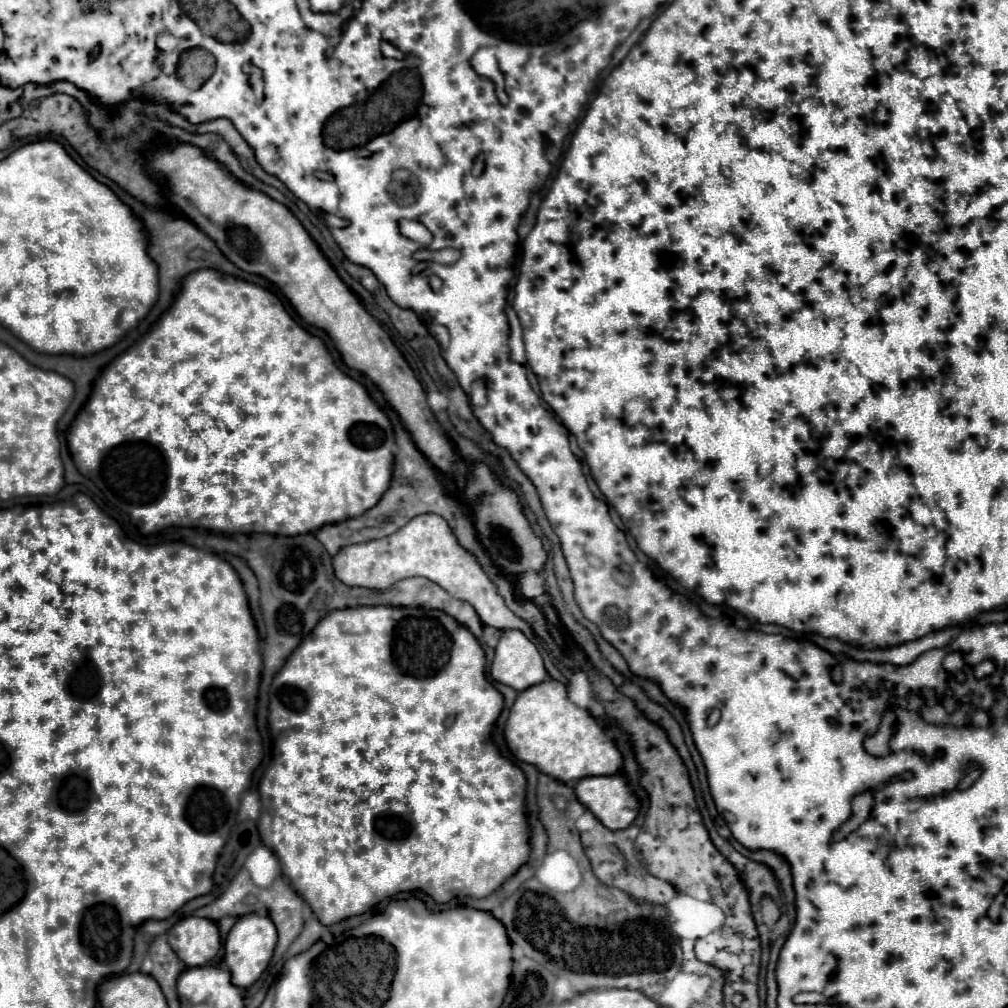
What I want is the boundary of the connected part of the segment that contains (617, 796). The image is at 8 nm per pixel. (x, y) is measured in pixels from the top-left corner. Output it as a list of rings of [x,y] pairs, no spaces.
[[[621,775],[581,779],[575,785],[575,795],[611,831],[629,827],[637,817],[637,799]]]

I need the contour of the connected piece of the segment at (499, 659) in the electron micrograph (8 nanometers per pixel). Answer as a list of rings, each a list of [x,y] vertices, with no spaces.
[[[503,631],[495,659],[491,663],[491,677],[515,691],[523,691],[533,683],[547,679],[543,659],[537,647],[521,631]]]

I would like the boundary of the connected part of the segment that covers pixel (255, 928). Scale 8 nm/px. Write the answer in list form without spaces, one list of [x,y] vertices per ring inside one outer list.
[[[253,913],[239,917],[239,921],[233,925],[233,929],[225,939],[225,965],[231,971],[231,979],[235,987],[245,989],[261,977],[261,973],[267,969],[267,963],[271,961],[275,943],[277,943],[277,931],[269,917],[261,917]]]

